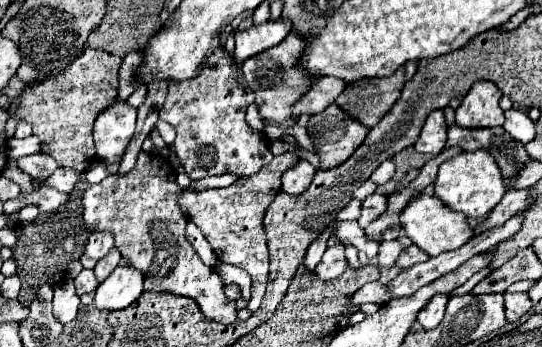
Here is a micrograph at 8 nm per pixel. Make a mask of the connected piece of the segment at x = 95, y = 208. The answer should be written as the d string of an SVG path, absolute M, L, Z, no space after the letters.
M144 154L136 162L136 168L126 176L110 174L100 184L86 190L82 198L84 222L90 232L112 230L116 236L116 248L122 256L144 270L144 290L150 292L172 292L180 296L194 298L208 320L222 324L232 324L238 320L238 308L234 300L228 300L222 290L222 280L216 270L204 266L198 254L192 250L184 228L188 220L178 208L180 186L176 182L176 172L158 154Z

